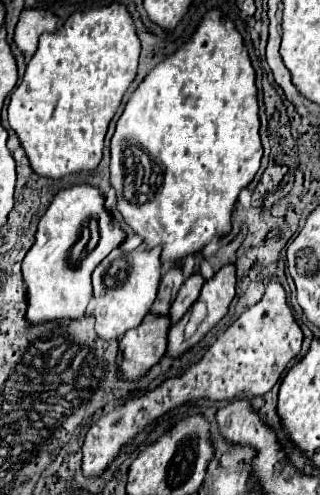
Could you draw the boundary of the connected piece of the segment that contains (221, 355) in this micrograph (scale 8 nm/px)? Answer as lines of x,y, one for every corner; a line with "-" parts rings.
269,282
265,288
265,296
255,306
247,308
217,340
205,356
189,366
183,376
165,380
159,388
127,400
125,406
115,408
111,414
97,420
83,444
83,474
87,478
101,476
109,464
121,454
121,448
133,440
141,430
145,430
151,422
159,420
173,408
179,408
193,400
213,400
213,402
229,402
237,396
263,396
267,394
283,376
285,368
293,358
299,356
303,342
303,332
293,318
291,308
287,306
287,296
281,284

